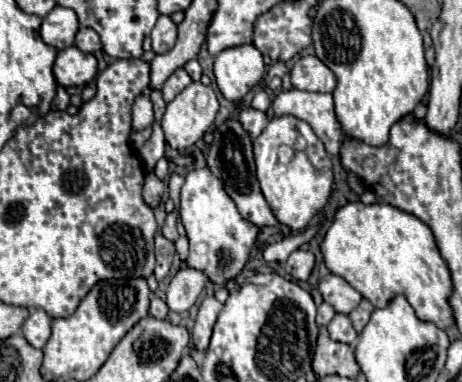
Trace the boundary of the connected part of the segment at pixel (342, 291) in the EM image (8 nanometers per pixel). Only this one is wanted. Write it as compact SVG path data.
M334 273L320 279L320 293L324 301L334 307L336 313L344 313L344 315L356 309L358 303L362 301L362 295L354 287L350 287L348 281L344 281L342 277Z

